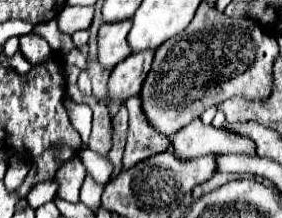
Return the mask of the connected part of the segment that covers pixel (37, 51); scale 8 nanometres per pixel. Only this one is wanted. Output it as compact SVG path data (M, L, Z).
M30 33L30 35L20 37L20 51L30 61L30 65L44 63L50 57L50 53L52 53L48 41L44 37L36 35L36 33Z

